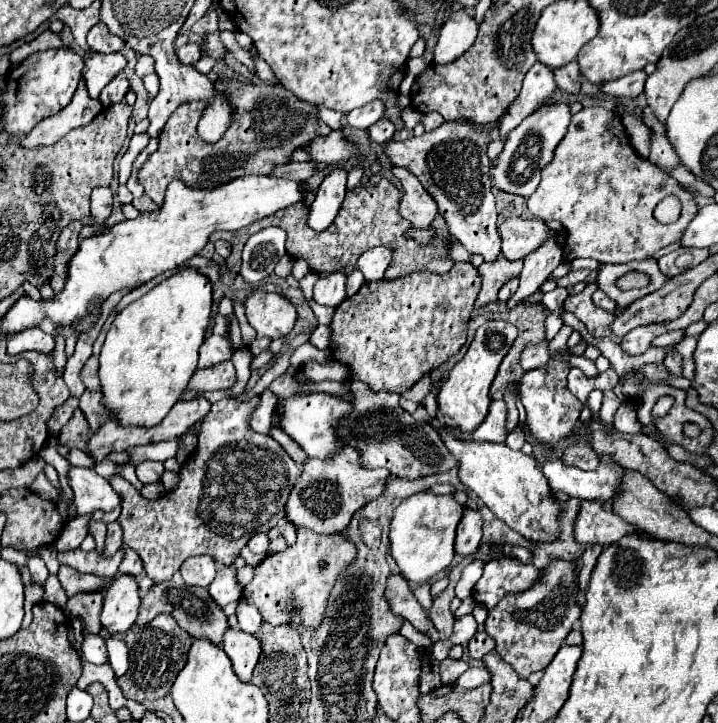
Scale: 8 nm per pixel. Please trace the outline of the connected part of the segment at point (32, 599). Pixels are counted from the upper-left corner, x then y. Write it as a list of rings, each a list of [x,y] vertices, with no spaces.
[[[30,585],[30,587],[26,587],[26,605],[24,605],[26,615],[24,615],[22,627],[28,627],[28,625],[32,623],[32,607],[34,607],[36,603],[43,601],[43,593],[43,588],[40,587],[40,585]]]

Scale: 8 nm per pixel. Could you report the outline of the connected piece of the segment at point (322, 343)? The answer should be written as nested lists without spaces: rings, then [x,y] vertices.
[[[318,325],[314,333],[310,335],[310,343],[316,345],[318,349],[328,349],[330,343],[330,327],[328,325]]]

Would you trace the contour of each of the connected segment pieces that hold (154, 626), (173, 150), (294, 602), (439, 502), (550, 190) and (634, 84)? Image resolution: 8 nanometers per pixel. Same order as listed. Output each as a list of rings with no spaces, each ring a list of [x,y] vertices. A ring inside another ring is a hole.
[[[158,615],[152,619],[152,623],[140,627],[132,625],[128,631],[114,635],[116,639],[124,639],[124,643],[130,649],[130,669],[118,677],[118,685],[124,693],[124,697],[134,699],[142,703],[144,699],[160,699],[170,695],[172,683],[176,681],[176,675],[184,669],[188,647],[192,645],[192,637],[180,629],[176,619],[172,615]]]
[[[218,81],[218,85],[230,91],[236,105],[236,115],[226,135],[216,143],[206,143],[200,139],[196,125],[204,103],[182,103],[164,125],[158,137],[156,153],[150,155],[138,169],[138,179],[144,185],[146,195],[158,205],[164,201],[166,185],[174,179],[182,179],[190,187],[208,189],[228,183],[240,175],[268,175],[276,165],[288,163],[294,149],[300,149],[314,137],[328,135],[332,131],[326,123],[320,123],[318,107],[312,107],[276,83],[242,85],[238,81]]]
[[[300,527],[298,529],[298,541],[294,545],[290,545],[282,553],[268,555],[262,563],[256,565],[254,579],[244,587],[242,599],[246,603],[258,607],[258,611],[264,617],[264,621],[268,621],[270,625],[284,625],[284,623],[288,623],[288,625],[302,625],[306,629],[316,631],[316,627],[324,619],[324,611],[328,607],[328,595],[330,595],[336,579],[342,575],[344,569],[348,569],[356,561],[356,553],[358,553],[356,543],[352,543],[350,539],[340,539],[338,535],[318,535],[316,531],[308,531],[308,527]],[[322,555],[328,561],[324,571],[318,569],[318,563],[322,561]]]
[[[430,491],[408,497],[394,509],[390,525],[390,553],[400,569],[400,575],[412,583],[422,585],[430,577],[436,577],[454,559],[454,537],[456,525],[462,517],[462,505],[452,495],[434,495]]]
[[[586,107],[572,115],[572,123],[564,135],[564,139],[558,143],[554,151],[552,163],[542,171],[540,187],[530,195],[528,209],[534,217],[544,221],[560,221],[568,233],[566,245],[564,245],[564,263],[570,263],[578,257],[590,257],[600,263],[630,263],[630,261],[642,261],[652,259],[656,251],[662,247],[668,247],[670,243],[680,241],[680,235],[684,233],[684,227],[696,217],[698,205],[688,193],[688,189],[678,187],[678,183],[668,177],[664,171],[660,171],[656,165],[652,165],[648,159],[640,157],[634,147],[630,145],[630,139],[624,131],[620,113],[608,111],[604,107]],[[668,195],[674,195],[682,203],[680,219],[672,225],[662,225],[654,219],[654,207]]]
[[[638,70],[624,76],[624,79],[616,79],[612,83],[601,85],[599,90],[608,95],[616,95],[616,97],[638,97],[644,89],[646,83],[646,73]]]

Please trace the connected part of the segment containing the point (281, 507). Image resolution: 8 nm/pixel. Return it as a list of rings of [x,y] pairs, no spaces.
[[[260,395],[244,401],[222,399],[214,403],[212,411],[202,419],[198,437],[200,443],[194,455],[182,465],[178,487],[160,499],[148,501],[124,477],[110,477],[110,485],[122,495],[122,513],[118,523],[124,531],[124,545],[140,555],[144,571],[154,583],[172,579],[180,565],[192,555],[212,555],[218,563],[230,565],[252,535],[268,533],[284,519],[288,491],[292,491],[296,479],[300,479],[300,467],[292,461],[284,447],[280,447],[280,443],[276,443],[270,435],[256,433],[250,427],[250,417],[258,403]]]

